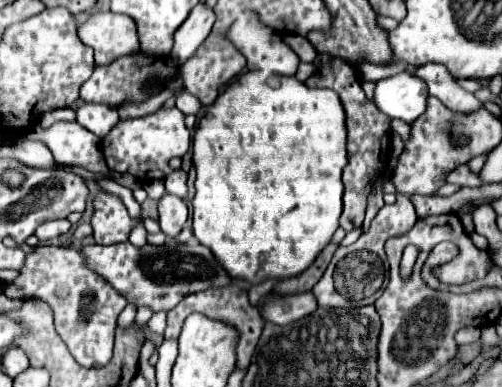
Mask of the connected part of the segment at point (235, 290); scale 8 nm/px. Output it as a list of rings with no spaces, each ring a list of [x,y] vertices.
[[[239,281],[239,283],[225,285],[223,289],[207,289],[207,291],[201,291],[201,293],[187,295],[173,311],[167,313],[165,339],[177,339],[179,337],[185,317],[189,317],[191,313],[203,313],[209,319],[227,323],[233,329],[237,329],[239,339],[237,339],[237,363],[235,363],[235,369],[247,369],[249,359],[253,355],[253,349],[255,349],[255,345],[259,341],[259,335],[261,335],[261,329],[263,329],[263,317],[259,315],[257,307],[251,307],[251,303],[247,299],[247,289],[249,289],[249,285],[243,283],[243,281]]]

